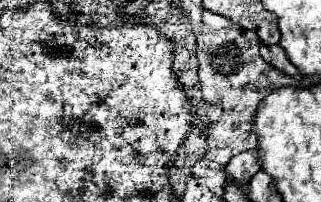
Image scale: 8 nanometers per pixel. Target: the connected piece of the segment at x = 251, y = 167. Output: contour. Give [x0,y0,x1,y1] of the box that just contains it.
[226,148,260,182]

